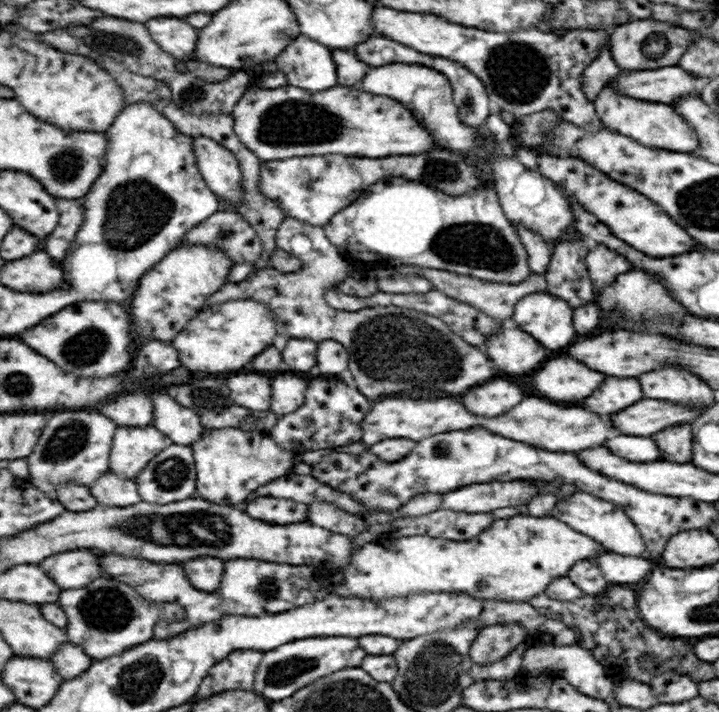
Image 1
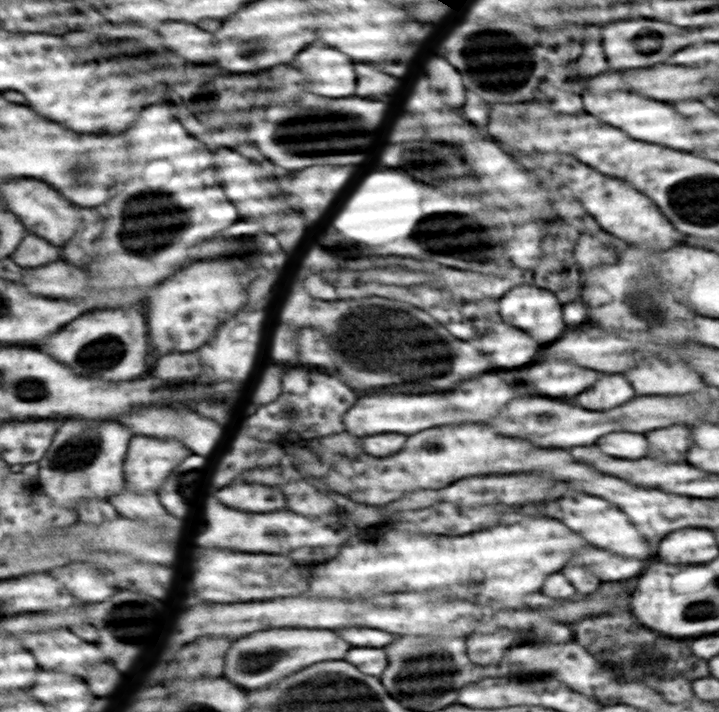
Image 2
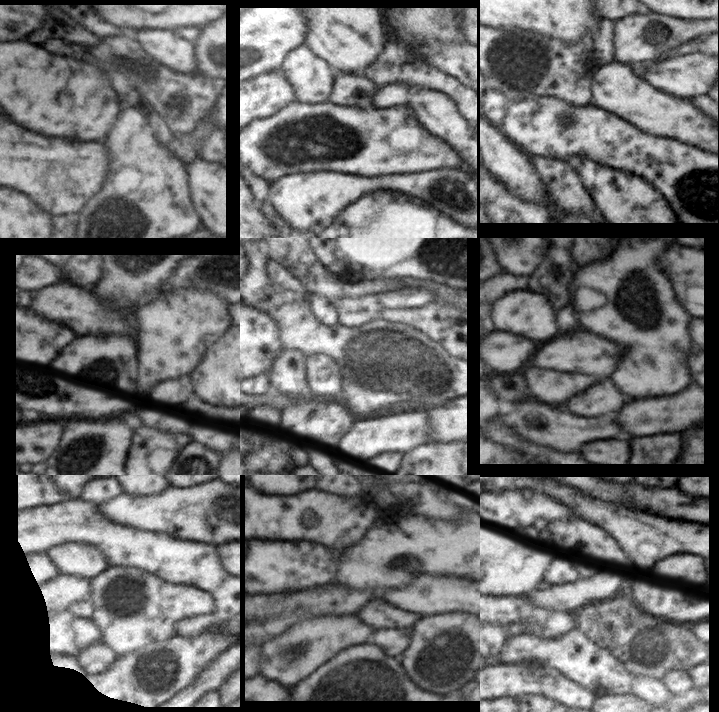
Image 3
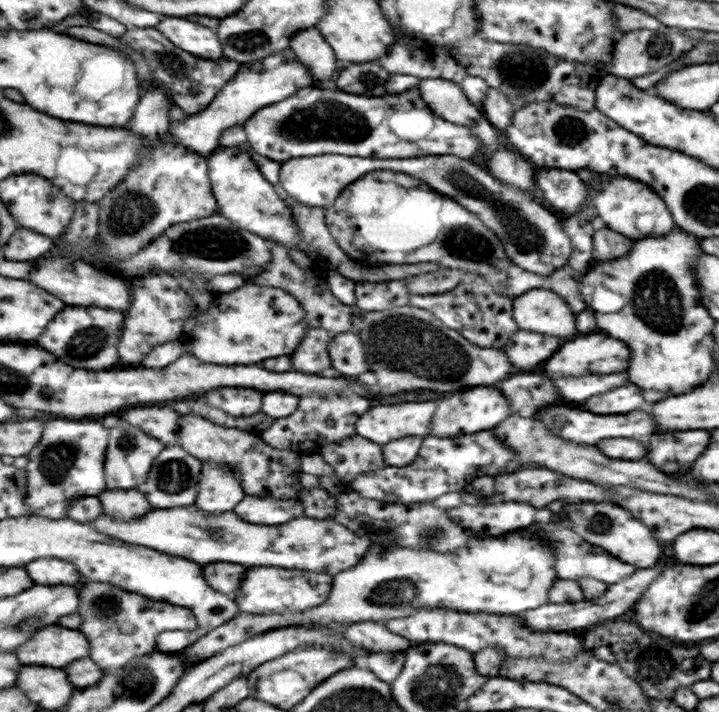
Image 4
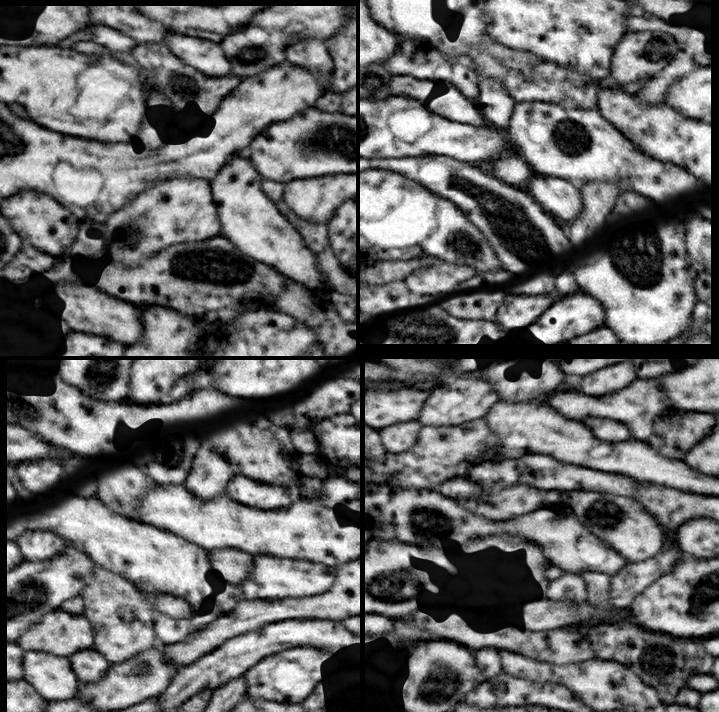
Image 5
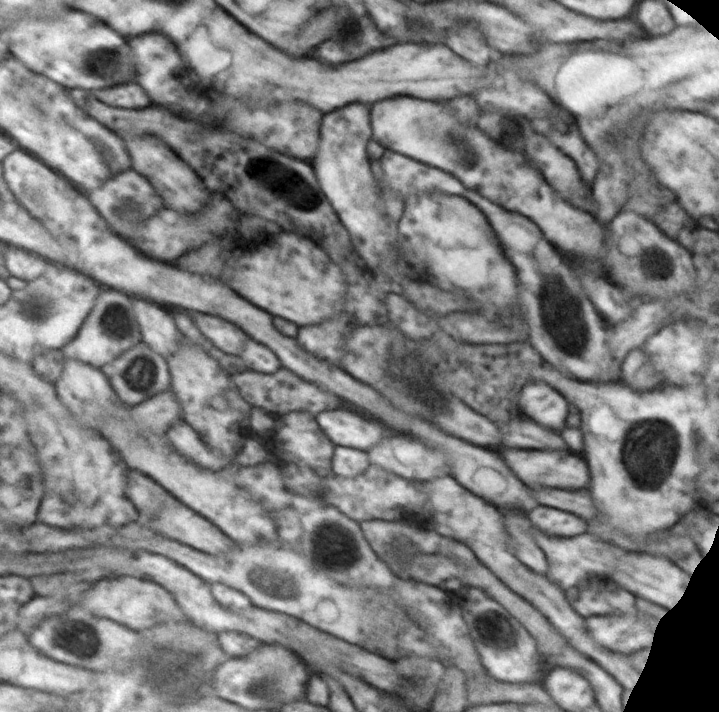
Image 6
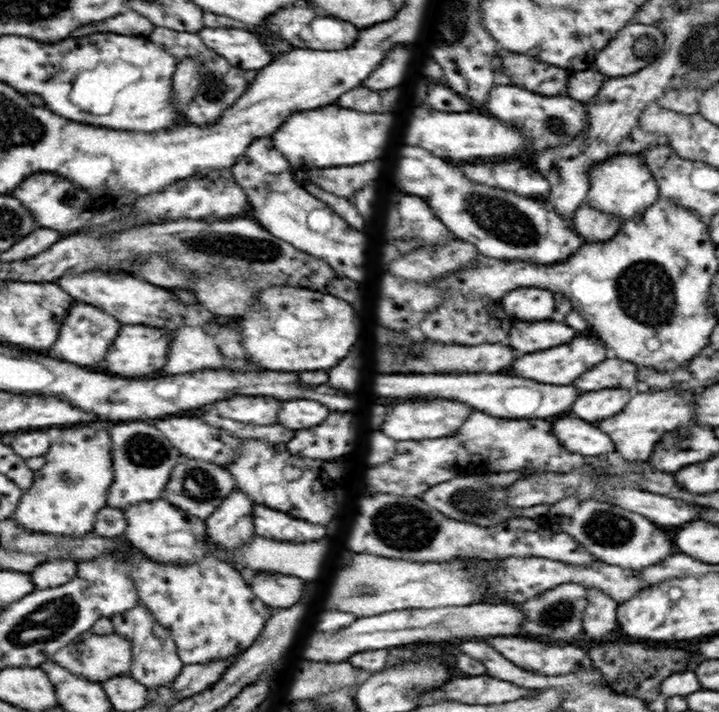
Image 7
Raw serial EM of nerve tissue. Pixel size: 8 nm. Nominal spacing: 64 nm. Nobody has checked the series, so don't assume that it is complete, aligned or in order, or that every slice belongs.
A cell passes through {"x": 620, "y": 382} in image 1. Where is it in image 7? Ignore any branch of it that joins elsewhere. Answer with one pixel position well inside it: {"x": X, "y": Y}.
{"x": 601, "y": 404}

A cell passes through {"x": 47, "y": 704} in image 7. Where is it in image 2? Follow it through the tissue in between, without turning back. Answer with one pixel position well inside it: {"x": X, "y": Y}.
{"x": 6, "y": 667}

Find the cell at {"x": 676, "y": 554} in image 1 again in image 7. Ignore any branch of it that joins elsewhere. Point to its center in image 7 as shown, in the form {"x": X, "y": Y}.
{"x": 704, "y": 541}

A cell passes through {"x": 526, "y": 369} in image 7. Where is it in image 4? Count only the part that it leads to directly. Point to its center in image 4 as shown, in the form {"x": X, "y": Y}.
{"x": 588, "y": 355}

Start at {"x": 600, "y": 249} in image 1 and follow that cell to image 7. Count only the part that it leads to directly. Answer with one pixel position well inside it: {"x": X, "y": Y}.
{"x": 594, "y": 226}

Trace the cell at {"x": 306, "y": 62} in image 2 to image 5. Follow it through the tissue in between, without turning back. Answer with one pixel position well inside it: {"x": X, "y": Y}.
{"x": 313, "y": 55}

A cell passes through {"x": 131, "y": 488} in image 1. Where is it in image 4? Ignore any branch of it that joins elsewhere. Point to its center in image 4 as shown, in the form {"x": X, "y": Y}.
{"x": 121, "y": 505}

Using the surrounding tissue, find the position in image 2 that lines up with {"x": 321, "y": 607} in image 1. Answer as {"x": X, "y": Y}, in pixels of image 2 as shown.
{"x": 300, "y": 597}

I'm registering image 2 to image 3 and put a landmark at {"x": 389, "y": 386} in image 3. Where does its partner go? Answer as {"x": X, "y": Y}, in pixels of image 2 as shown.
{"x": 392, "y": 365}

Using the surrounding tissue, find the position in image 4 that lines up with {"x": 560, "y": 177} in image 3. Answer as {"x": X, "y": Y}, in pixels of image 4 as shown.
{"x": 563, "y": 186}

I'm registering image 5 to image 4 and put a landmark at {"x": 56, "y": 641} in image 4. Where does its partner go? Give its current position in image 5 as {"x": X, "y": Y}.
{"x": 54, "y": 625}

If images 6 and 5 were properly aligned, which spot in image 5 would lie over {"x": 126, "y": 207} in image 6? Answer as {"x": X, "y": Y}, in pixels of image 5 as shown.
{"x": 99, "y": 369}

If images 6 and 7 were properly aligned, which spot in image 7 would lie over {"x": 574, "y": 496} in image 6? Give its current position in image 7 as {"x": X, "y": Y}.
{"x": 603, "y": 370}

